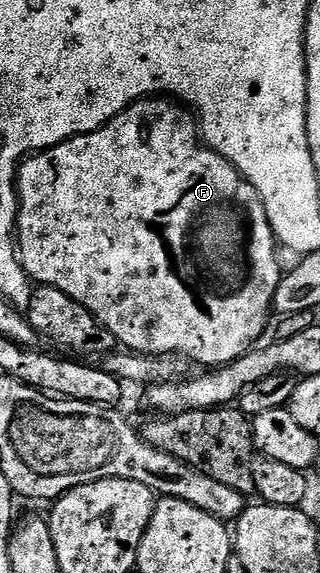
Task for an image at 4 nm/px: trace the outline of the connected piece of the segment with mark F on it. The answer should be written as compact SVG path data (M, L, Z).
M144 98L136 100L134 104L130 104L124 112L114 116L105 127L97 129L96 132L87 132L84 136L74 136L72 140L58 144L55 148L48 148L26 157L17 169L17 187L19 189L17 251L19 261L23 263L23 269L27 271L27 275L31 277L36 285L44 288L56 288L65 294L69 294L69 298L73 298L73 302L81 302L81 306L85 306L85 310L92 312L98 318L100 324L105 326L105 330L109 330L109 334L113 334L116 345L122 346L126 351L138 352L140 356L182 356L191 362L196 360L199 364L222 366L231 364L239 359L240 356L244 356L252 345L258 341L255 339L266 330L267 319L273 316L277 286L283 280L285 271L279 262L280 245L273 234L273 226L269 226L269 214L265 214L265 202L261 202L261 194L257 194L255 187L225 157L218 156L214 150L201 143L201 129L196 117L182 103L176 102L171 98Z

